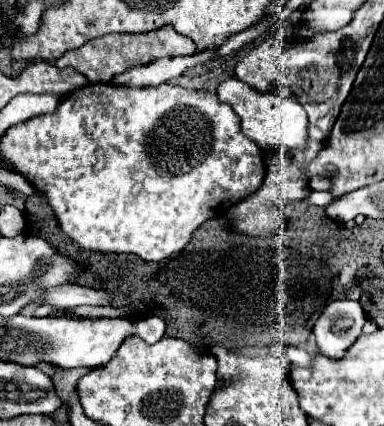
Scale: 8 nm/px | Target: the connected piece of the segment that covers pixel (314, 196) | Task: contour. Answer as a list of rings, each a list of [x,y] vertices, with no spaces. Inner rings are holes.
[[[311,190],[309,192],[309,196],[307,198],[303,198],[303,202],[307,202],[307,204],[313,204],[313,206],[325,206],[325,204],[329,204],[333,200],[333,196],[329,194],[329,192],[317,192],[317,190]]]

